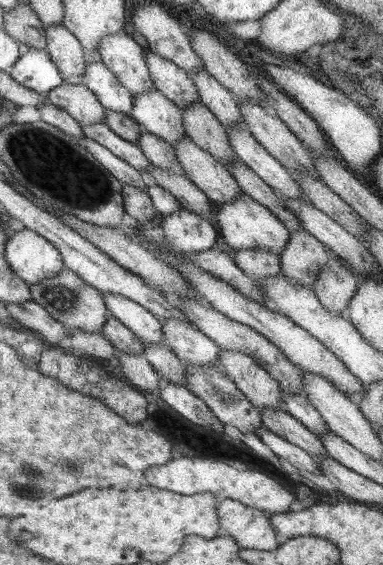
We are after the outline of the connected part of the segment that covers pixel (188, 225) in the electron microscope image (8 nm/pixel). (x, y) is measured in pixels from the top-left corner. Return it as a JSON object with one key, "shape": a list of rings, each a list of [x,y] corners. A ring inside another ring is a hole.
{"shape":[[[180,208],[162,221],[165,241],[174,252],[189,254],[209,250],[218,231],[211,219]]]}

